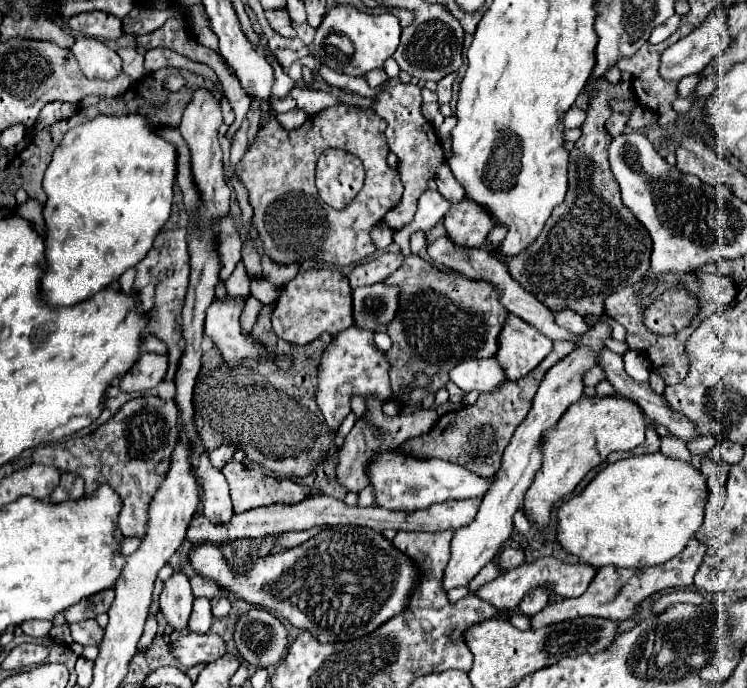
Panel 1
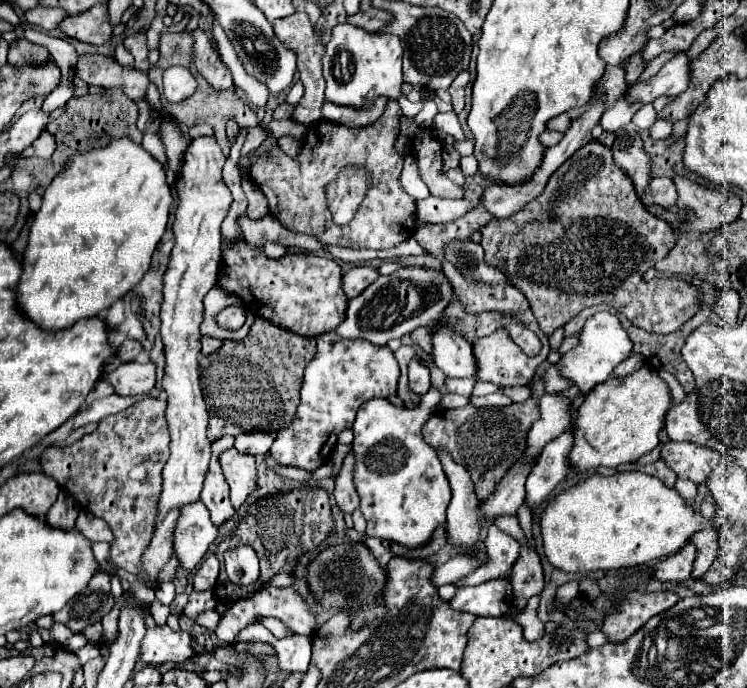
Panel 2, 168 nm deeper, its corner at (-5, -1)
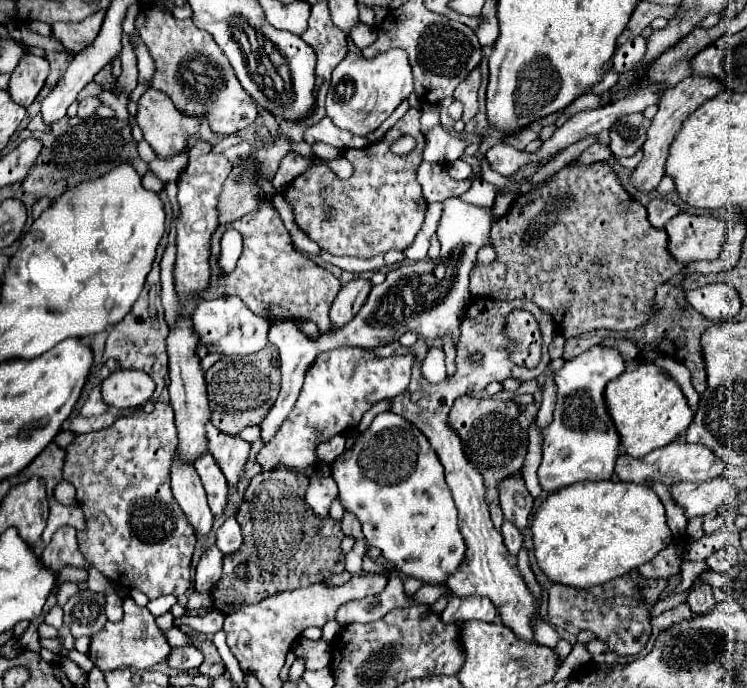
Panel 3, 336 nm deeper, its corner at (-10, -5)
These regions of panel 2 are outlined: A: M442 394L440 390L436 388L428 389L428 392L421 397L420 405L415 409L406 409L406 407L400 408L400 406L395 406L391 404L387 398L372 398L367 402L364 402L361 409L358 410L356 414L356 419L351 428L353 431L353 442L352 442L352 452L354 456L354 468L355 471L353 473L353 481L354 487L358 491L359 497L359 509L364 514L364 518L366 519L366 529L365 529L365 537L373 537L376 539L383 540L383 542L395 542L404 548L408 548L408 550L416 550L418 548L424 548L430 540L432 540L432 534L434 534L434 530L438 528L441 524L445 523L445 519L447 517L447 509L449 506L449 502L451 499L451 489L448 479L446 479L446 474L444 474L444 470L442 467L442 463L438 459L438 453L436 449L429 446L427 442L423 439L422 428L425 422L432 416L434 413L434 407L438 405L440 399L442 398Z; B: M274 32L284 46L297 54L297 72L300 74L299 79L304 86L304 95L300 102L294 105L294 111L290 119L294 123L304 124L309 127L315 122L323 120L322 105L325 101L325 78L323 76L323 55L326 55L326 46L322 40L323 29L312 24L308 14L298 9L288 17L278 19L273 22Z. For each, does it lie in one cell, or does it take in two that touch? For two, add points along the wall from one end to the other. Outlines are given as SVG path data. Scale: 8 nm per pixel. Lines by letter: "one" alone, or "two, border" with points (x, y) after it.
A: one
B: one

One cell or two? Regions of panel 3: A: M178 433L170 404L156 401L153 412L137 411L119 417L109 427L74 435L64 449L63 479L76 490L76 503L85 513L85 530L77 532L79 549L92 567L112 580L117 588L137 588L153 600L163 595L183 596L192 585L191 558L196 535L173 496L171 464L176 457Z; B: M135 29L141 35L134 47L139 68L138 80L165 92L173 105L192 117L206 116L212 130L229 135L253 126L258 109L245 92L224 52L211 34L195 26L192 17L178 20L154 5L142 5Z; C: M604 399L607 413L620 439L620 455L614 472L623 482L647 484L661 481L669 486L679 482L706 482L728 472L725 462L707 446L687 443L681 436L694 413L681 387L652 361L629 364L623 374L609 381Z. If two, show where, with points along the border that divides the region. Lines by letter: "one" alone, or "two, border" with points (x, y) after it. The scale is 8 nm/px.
A: one
B: two, border (140, 39), (153, 60), (151, 85)
C: two, border (680, 438), (675, 438), (661, 447), (652, 449), (641, 457), (631, 457), (621, 453)

